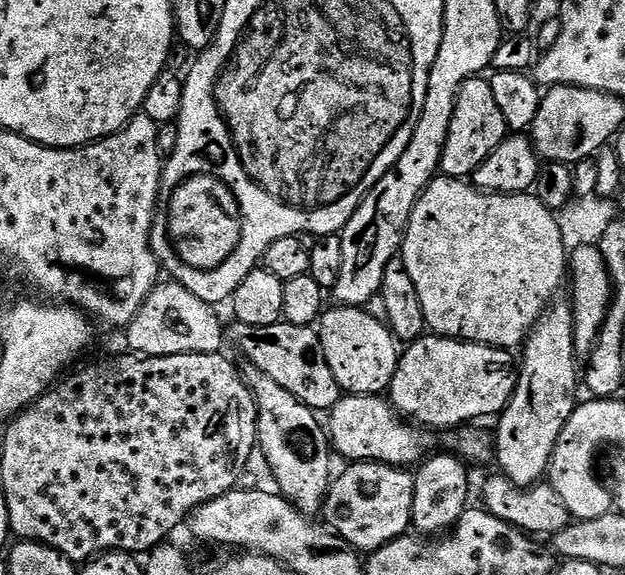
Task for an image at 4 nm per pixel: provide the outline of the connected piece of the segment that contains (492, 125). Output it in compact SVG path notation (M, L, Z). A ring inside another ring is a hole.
M483 76L472 77L462 83L462 91L456 96L454 119L450 119L450 131L446 135L446 147L442 151L440 173L446 177L457 179L471 178L482 163L509 136L510 130L506 119L502 119L502 111L494 99L491 80Z

